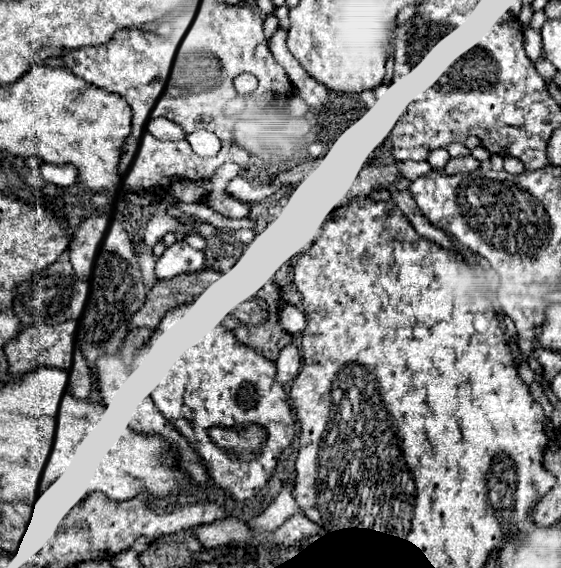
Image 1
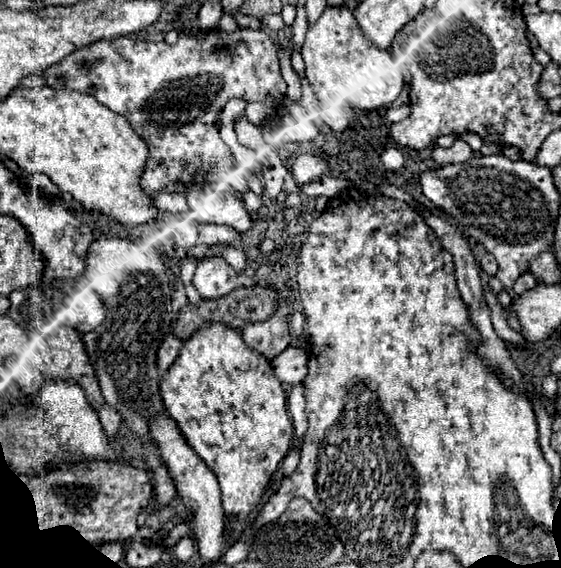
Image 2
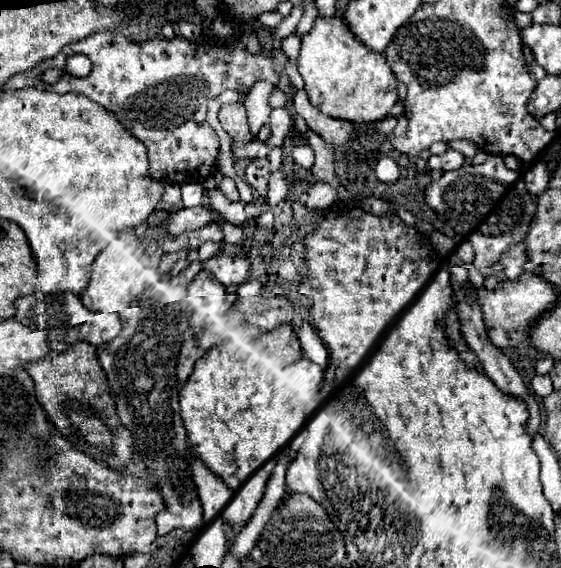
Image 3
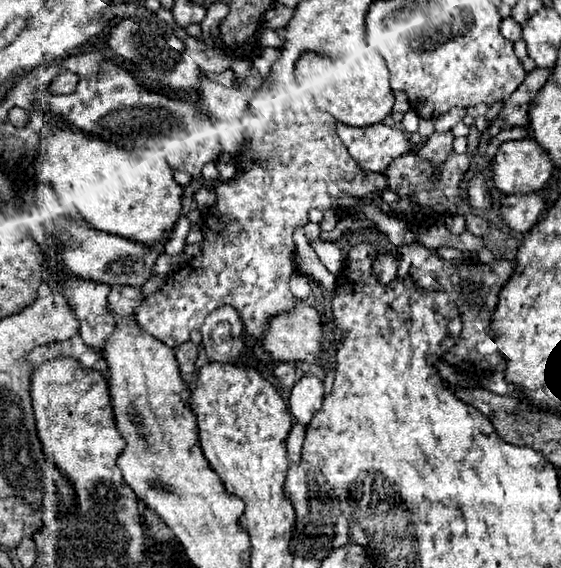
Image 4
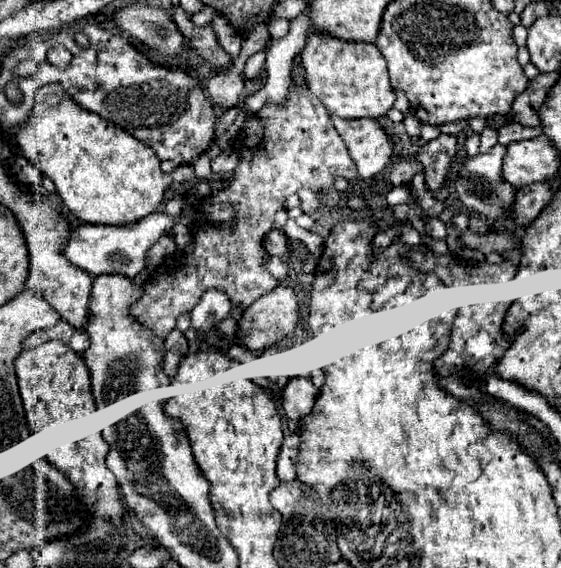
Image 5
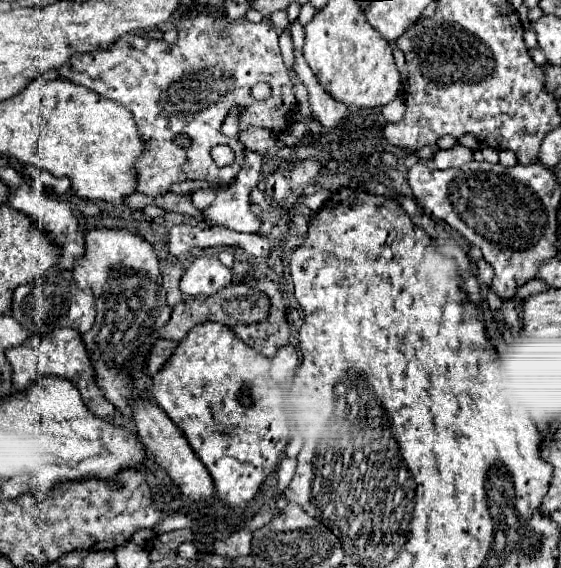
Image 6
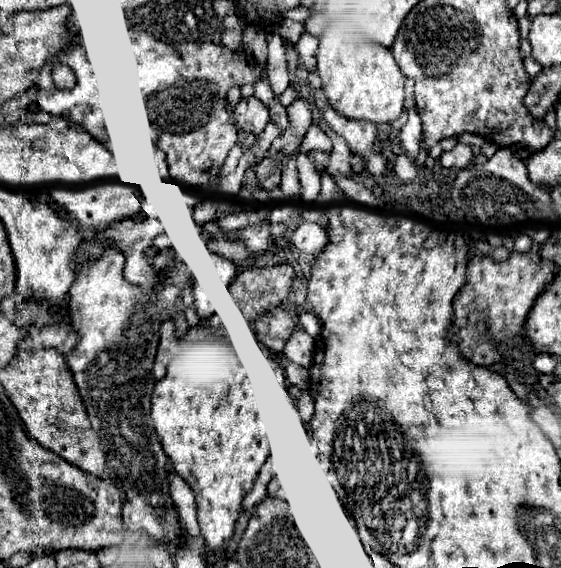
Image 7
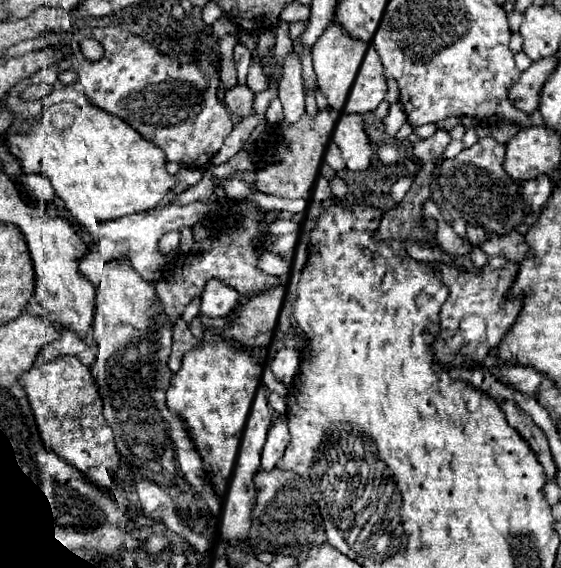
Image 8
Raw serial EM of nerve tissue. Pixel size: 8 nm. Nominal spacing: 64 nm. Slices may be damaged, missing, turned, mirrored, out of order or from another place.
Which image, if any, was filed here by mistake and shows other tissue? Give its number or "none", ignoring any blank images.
none

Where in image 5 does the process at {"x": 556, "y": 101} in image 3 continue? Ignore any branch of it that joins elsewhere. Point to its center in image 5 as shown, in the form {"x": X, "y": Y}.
{"x": 525, "y": 110}

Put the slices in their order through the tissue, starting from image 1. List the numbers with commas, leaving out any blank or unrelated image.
1, 6, 2, 3, 7, 8, 5, 4

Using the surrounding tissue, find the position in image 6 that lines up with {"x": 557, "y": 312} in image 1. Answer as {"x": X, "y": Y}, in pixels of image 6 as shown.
{"x": 548, "y": 302}

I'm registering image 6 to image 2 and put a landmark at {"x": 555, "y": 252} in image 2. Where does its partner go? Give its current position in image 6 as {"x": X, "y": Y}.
{"x": 552, "y": 255}

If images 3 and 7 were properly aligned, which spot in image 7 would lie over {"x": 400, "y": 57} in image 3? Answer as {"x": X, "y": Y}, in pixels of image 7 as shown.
{"x": 408, "y": 50}

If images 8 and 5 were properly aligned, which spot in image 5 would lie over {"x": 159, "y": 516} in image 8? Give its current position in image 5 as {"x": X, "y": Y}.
{"x": 152, "y": 529}

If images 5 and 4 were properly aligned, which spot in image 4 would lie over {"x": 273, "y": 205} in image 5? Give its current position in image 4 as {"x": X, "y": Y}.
{"x": 289, "y": 218}

